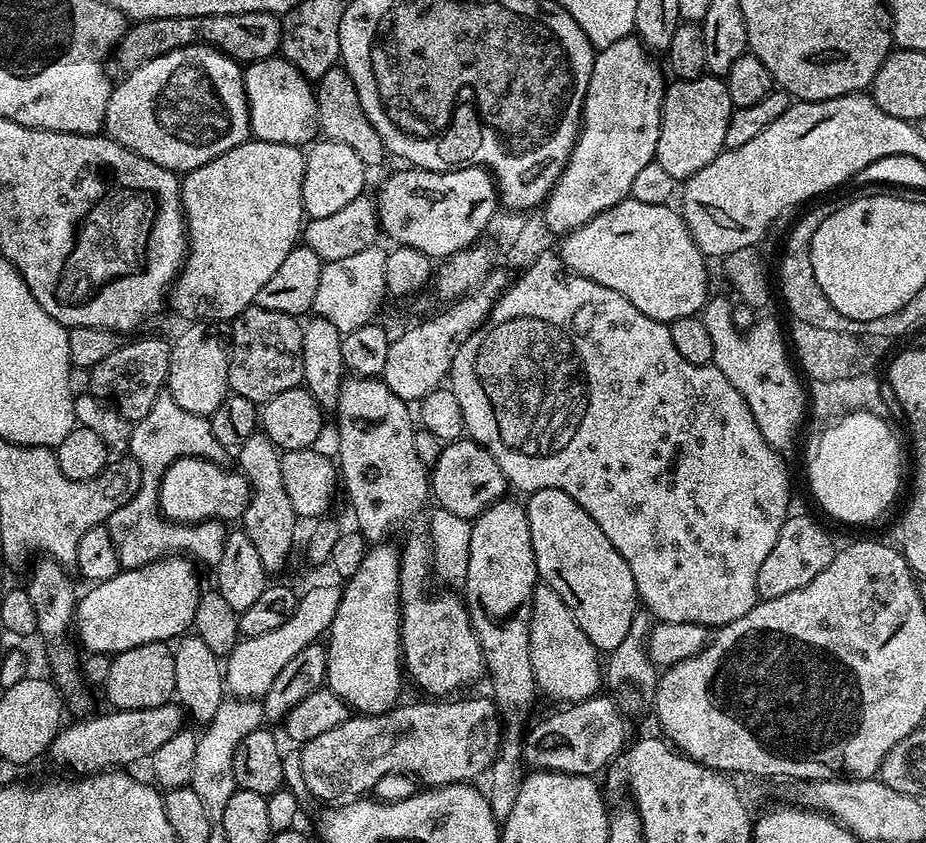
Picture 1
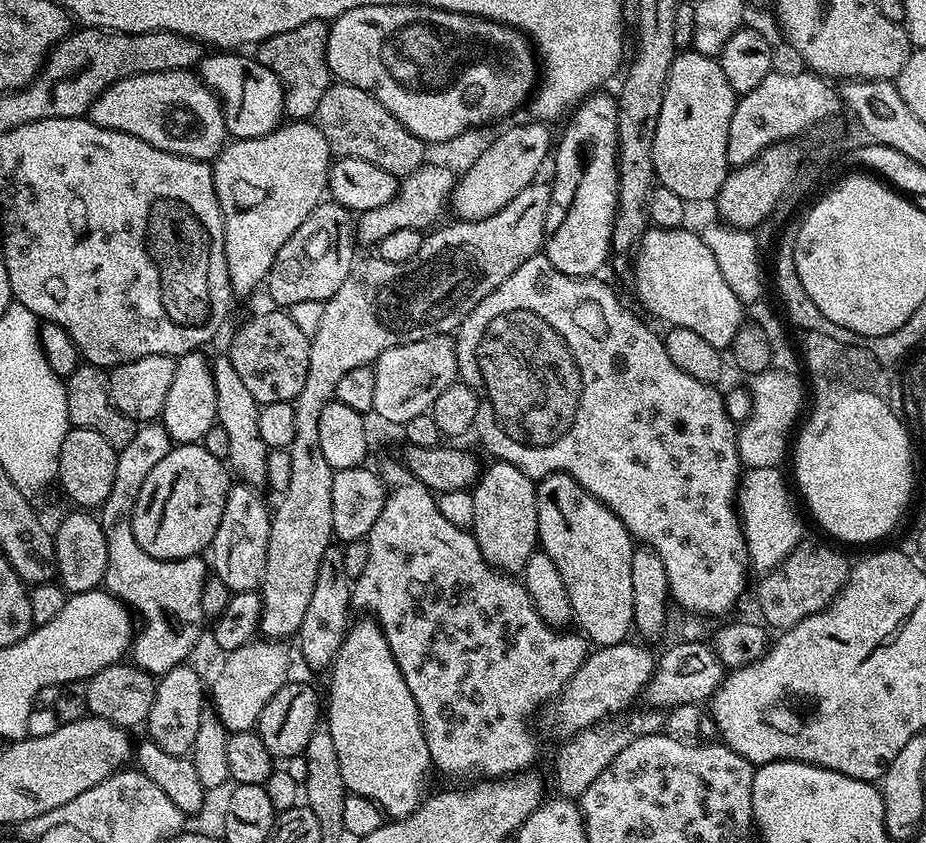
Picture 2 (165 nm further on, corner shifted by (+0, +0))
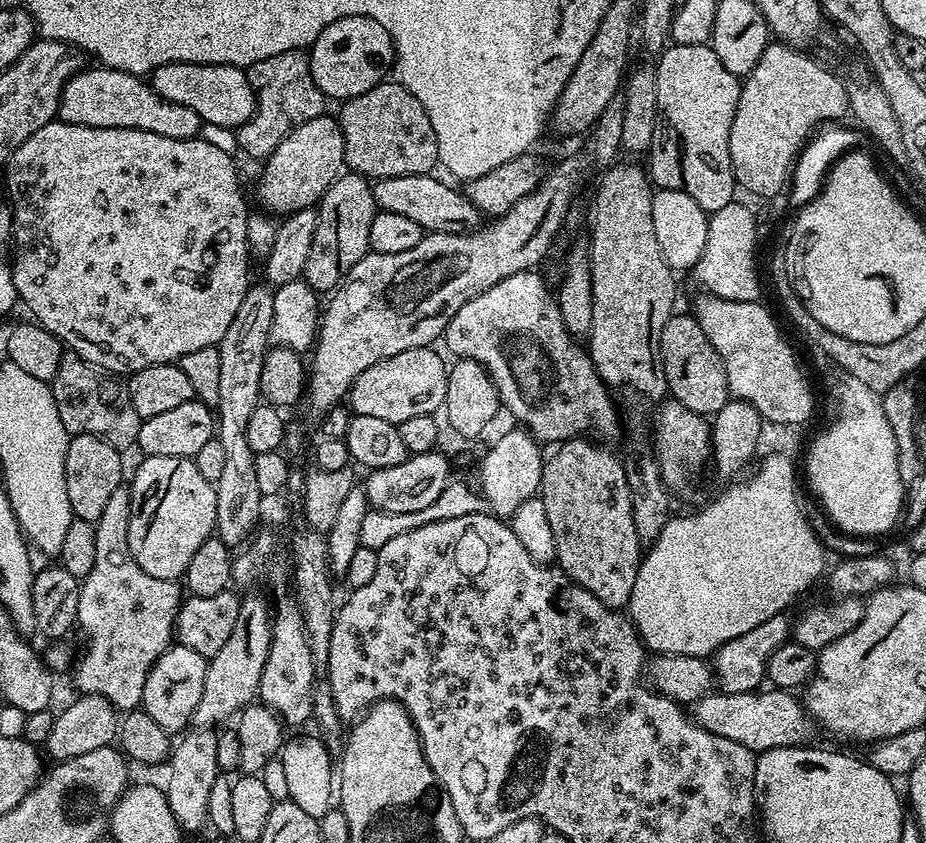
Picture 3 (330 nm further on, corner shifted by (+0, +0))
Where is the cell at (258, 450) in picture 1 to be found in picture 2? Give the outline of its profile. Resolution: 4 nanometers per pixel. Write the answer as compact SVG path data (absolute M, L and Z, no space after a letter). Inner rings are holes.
M220 354L217 360L211 361L210 367L216 395L216 422L218 427L226 430L226 439L230 442L227 467L235 475L237 472L240 475L237 477L245 484L267 485L266 458L270 449L266 446L266 442L262 442L262 434L258 431L258 414L262 406L254 398L254 394L246 390L238 370L234 370L234 364L228 360L227 355Z

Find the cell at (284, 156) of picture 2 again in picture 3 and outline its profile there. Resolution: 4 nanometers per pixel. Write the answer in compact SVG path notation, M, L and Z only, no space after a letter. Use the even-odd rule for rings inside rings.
M325 114L298 126L263 161L264 173L256 184L256 196L264 208L287 214L319 205L326 190L345 171L344 139L339 119Z

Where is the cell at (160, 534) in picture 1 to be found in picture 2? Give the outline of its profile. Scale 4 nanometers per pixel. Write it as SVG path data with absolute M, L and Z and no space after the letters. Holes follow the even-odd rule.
M141 423L129 444L119 449L110 497L101 505L98 514L107 542L103 585L142 614L145 628L135 633L130 660L153 678L164 676L185 663L200 640L204 624L206 628L206 617L202 614L202 588L210 575L207 561L201 555L182 560L154 559L138 546L130 527L131 512L142 490L142 482L146 482L146 474L150 474L150 470L154 470L154 466L158 466L158 462L162 462L173 447L174 441L168 436L163 423Z

